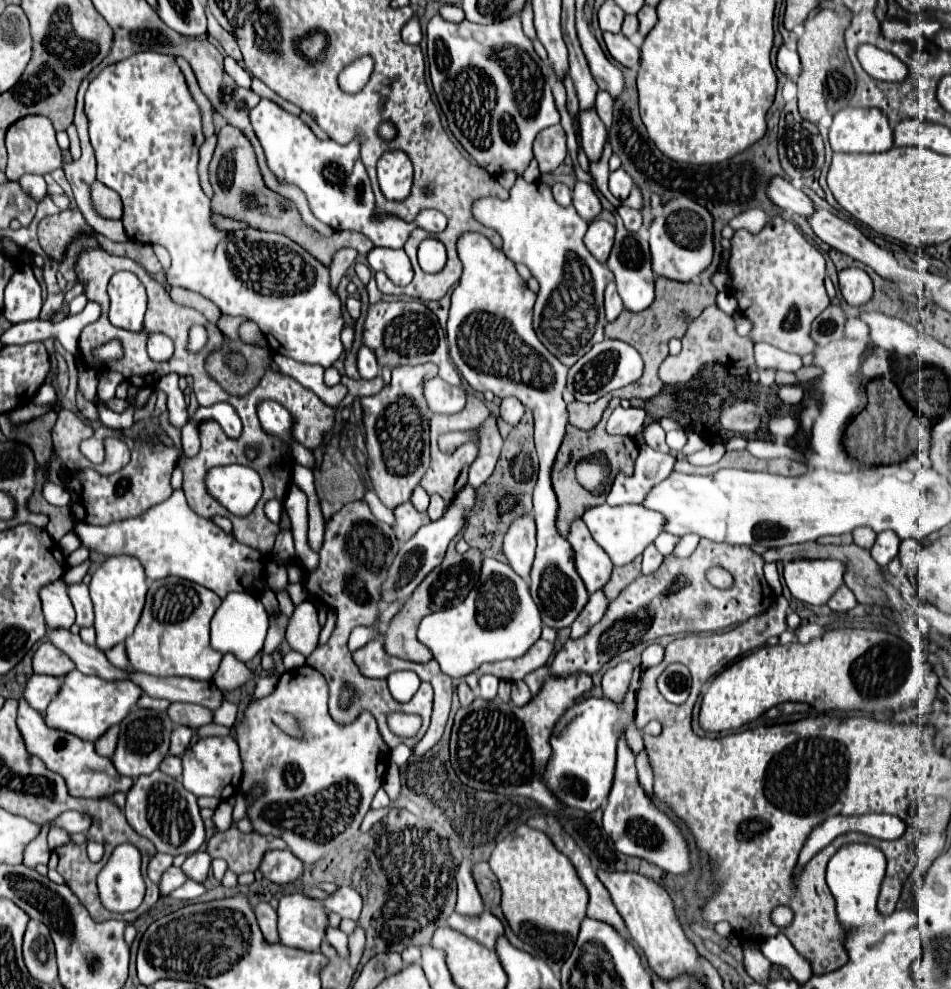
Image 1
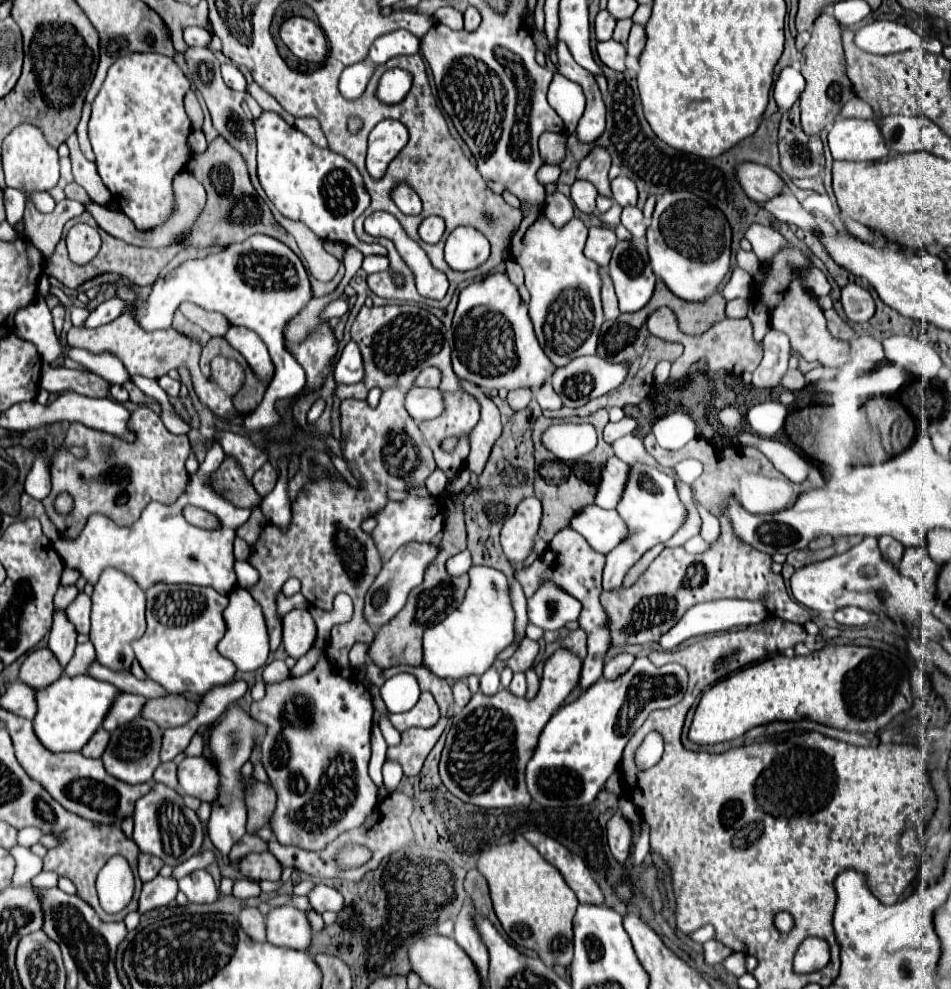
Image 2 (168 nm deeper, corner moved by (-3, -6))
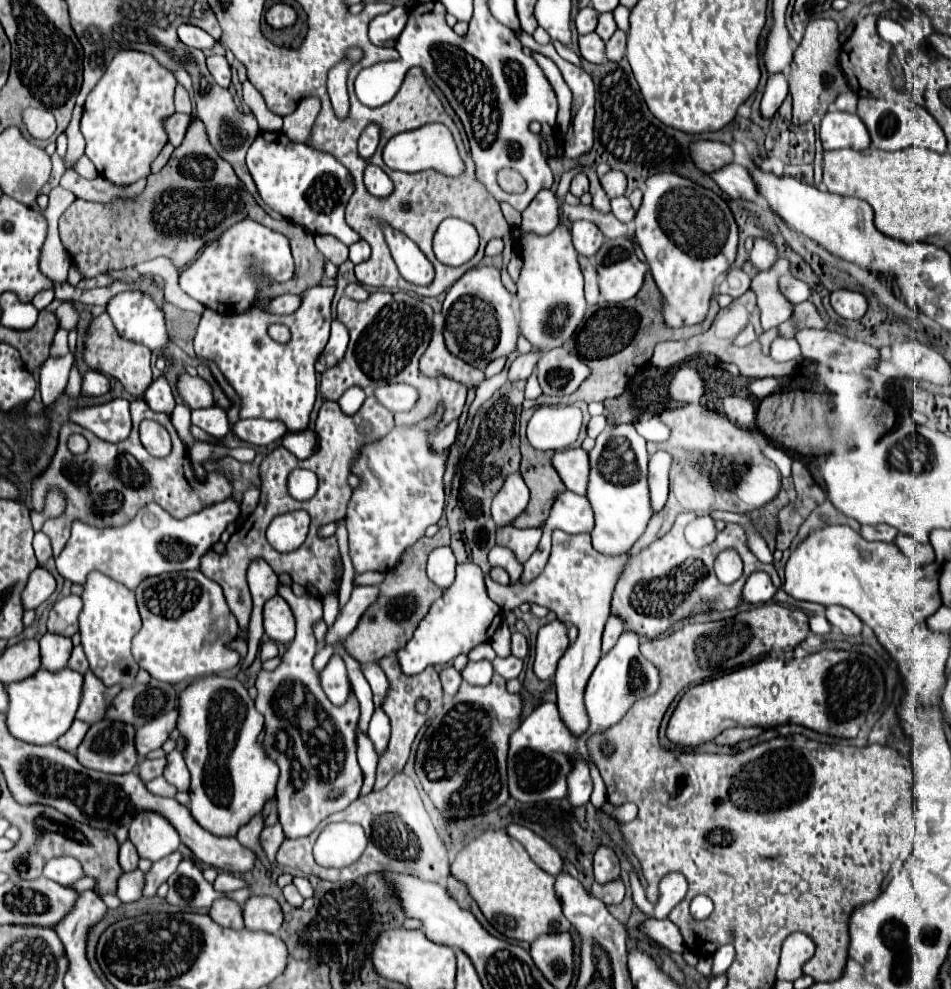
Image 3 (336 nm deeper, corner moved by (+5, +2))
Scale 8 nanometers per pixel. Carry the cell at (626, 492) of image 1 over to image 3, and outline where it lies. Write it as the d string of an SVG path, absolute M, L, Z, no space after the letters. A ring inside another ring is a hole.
M571 448L571 450L557 452L553 456L553 466L571 492L581 496L587 494L587 472L589 472L587 450Z

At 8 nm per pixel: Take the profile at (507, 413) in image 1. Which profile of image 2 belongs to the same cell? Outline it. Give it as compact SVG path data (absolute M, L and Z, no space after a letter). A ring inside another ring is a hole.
M525 386L525 388L511 390L509 396L507 396L507 402L509 402L509 406L511 406L513 410L523 410L523 408L529 404L531 398L533 398L533 390Z

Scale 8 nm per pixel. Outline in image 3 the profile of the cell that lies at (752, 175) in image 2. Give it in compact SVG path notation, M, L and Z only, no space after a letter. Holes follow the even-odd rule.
M697 140L691 146L695 164L705 172L715 172L723 168L723 164L733 162L733 148L721 142L709 142L709 140Z

